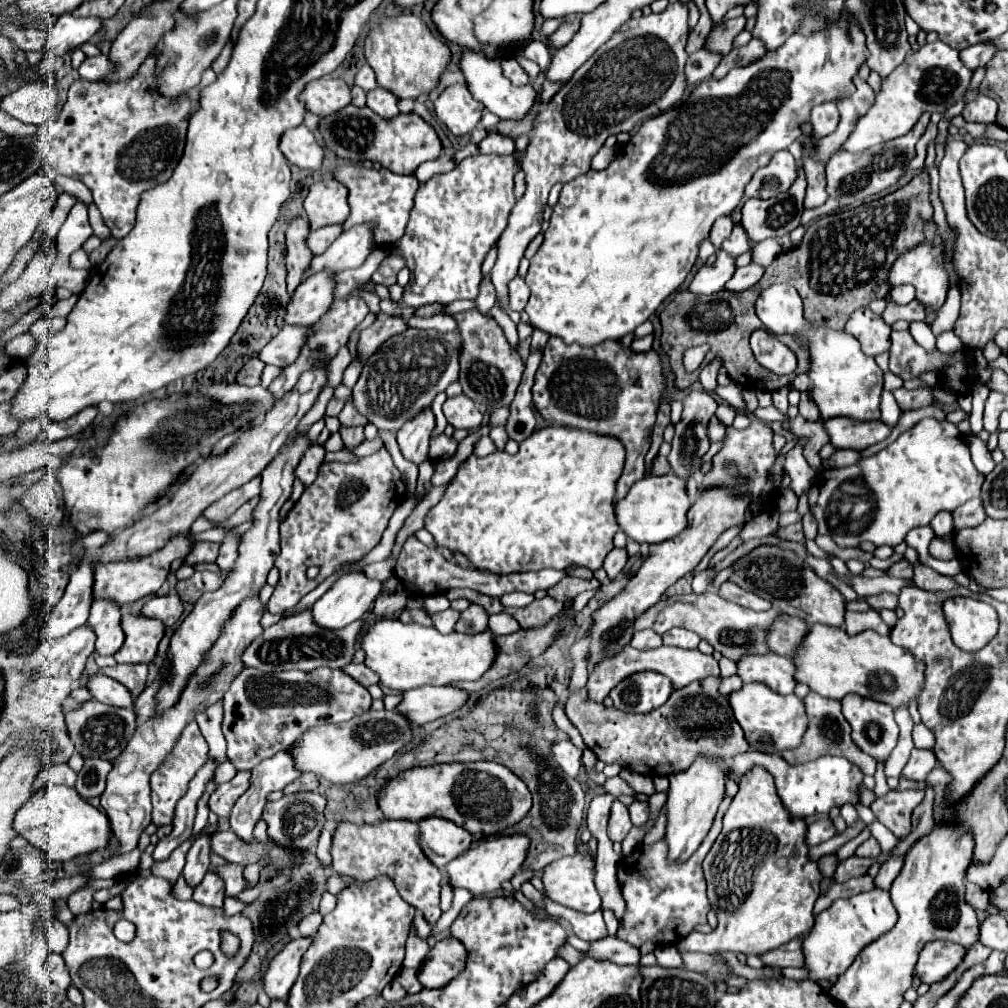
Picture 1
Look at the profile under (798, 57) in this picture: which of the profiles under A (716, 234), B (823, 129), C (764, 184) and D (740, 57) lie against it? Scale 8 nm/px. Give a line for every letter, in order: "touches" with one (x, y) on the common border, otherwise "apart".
A: touches (717, 219)
B: touches (819, 103)
C: touches (761, 167)
D: touches (739, 67)

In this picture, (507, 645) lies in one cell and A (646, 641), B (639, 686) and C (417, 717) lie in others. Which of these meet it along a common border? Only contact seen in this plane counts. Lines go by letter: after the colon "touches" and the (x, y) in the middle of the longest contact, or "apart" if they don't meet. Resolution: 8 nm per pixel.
A: apart
B: apart
C: touches (457, 688)

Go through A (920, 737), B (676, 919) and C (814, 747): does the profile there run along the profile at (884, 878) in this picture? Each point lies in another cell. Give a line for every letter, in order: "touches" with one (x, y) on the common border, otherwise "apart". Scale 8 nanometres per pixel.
A: apart
B: apart
C: apart

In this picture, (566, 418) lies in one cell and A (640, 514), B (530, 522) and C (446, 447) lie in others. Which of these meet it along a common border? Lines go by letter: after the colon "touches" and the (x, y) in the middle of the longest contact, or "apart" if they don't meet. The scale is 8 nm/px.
A: touches (629, 489)
B: touches (601, 436)
C: apart

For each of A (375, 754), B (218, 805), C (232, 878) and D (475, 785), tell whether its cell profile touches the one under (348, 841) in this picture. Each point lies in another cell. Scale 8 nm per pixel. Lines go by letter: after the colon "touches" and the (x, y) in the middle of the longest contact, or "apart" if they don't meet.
A: apart
B: apart
C: apart
D: touches (401, 820)

